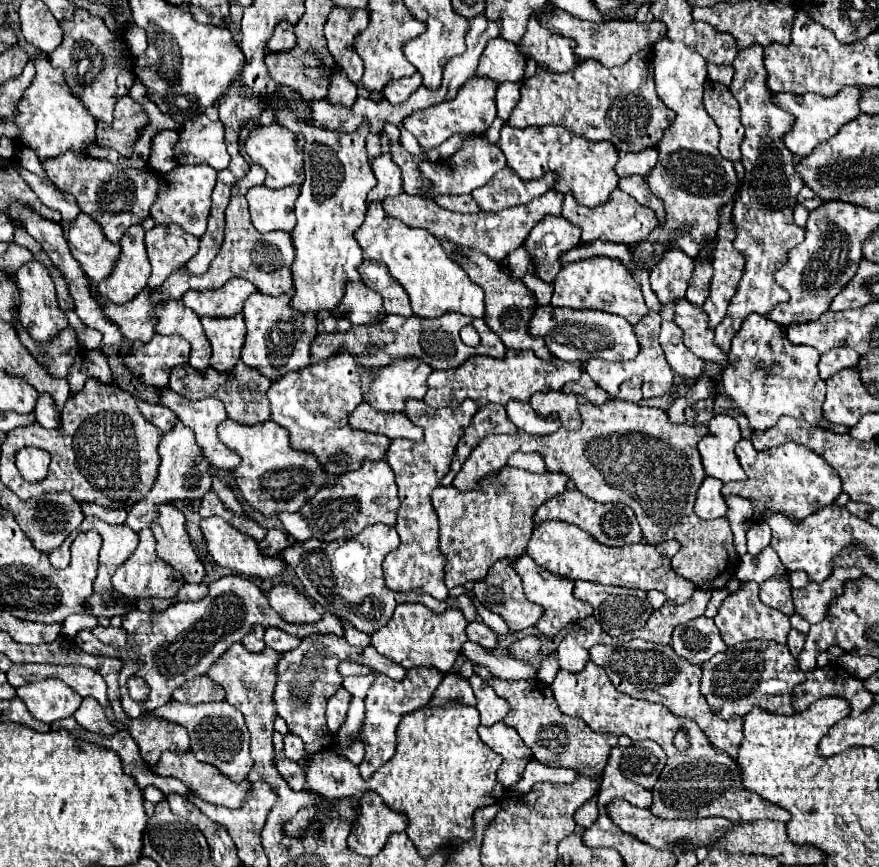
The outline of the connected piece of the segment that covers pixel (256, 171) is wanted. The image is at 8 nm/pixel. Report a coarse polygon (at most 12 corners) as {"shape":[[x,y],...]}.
{"shape":[[258,164],[232,188],[234,196],[244,196],[252,186],[260,186],[266,176]]}

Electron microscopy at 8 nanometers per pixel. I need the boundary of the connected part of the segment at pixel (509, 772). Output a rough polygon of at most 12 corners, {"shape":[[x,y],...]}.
{"shape":[[504,722],[480,726],[484,744],[504,756],[498,782],[518,784],[532,750]]}

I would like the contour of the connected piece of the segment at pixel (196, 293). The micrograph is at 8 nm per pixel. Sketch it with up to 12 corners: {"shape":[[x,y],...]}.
{"shape":[[232,278],[218,290],[188,290],[184,306],[200,318],[242,312],[256,286]]}

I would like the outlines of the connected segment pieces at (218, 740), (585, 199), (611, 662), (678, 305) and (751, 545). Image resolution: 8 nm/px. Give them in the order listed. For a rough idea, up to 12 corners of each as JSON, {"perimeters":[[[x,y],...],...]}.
{"perimeters":[[[226,700],[142,712],[184,726],[192,754],[234,782],[252,758],[242,712]],[[564,126],[500,130],[524,180],[600,206],[618,188],[618,152]],[[644,640],[596,644],[616,690],[692,716],[736,758],[742,718],[722,720],[700,666]],[[680,298],[674,320],[684,330],[690,352],[728,366],[728,356],[714,346],[708,316]],[[766,522],[748,530],[748,554],[758,556],[770,546]]]}

